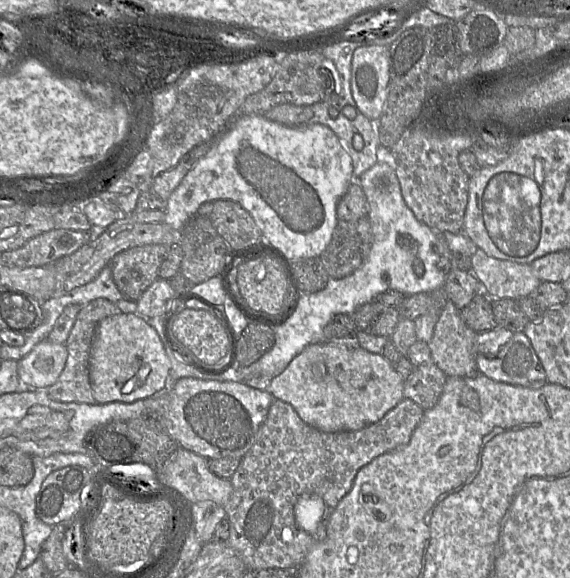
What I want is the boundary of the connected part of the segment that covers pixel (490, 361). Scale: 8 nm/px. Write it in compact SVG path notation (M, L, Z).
M524 332L513 337L496 355L477 355L478 374L513 386L539 389L547 384L544 367Z

